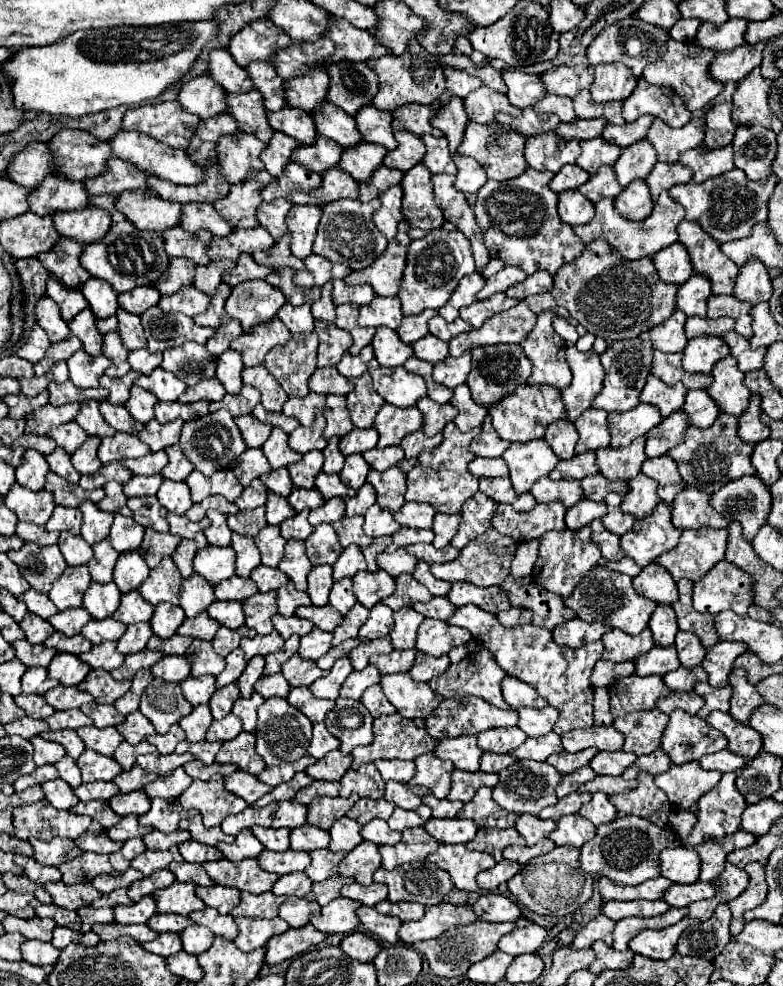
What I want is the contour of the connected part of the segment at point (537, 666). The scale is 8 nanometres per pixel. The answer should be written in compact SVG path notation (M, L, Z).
M464 605L456 609L456 613L452 615L448 623L468 629L478 643L482 643L488 651L492 651L496 663L504 671L508 671L508 675L514 675L520 681L530 683L542 697L548 699L552 707L560 711L560 719L554 725L554 731L558 735L564 735L566 731L572 731L572 729L594 725L594 715L592 715L594 687L590 685L590 673L596 661L602 657L602 641L586 643L584 647L578 647L578 649L558 647L550 631L538 629L534 625L504 627L496 619L496 615L482 611L476 605Z

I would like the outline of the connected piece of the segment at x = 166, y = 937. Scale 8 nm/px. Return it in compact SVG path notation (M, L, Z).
M160 933L154 941L144 943L142 947L150 953L160 955L160 957L170 957L170 955L182 951L182 941L180 941L178 933Z

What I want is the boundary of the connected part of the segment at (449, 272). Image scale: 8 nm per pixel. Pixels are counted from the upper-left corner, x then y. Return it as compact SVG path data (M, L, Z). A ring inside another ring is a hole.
M434 229L426 237L412 241L406 255L404 279L400 281L398 297L402 301L404 315L418 315L424 309L440 309L460 283L460 279L474 269L472 247L462 231Z

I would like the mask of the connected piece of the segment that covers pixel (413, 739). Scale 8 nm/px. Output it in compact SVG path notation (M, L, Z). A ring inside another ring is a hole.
M394 713L394 715L380 715L378 719L374 719L374 739L370 745L364 747L356 747L352 751L352 769L358 769L360 765L372 763L376 759L416 759L422 753L434 751L436 747L436 739L430 737L426 733L424 727L418 727L412 719L404 719L402 715Z

